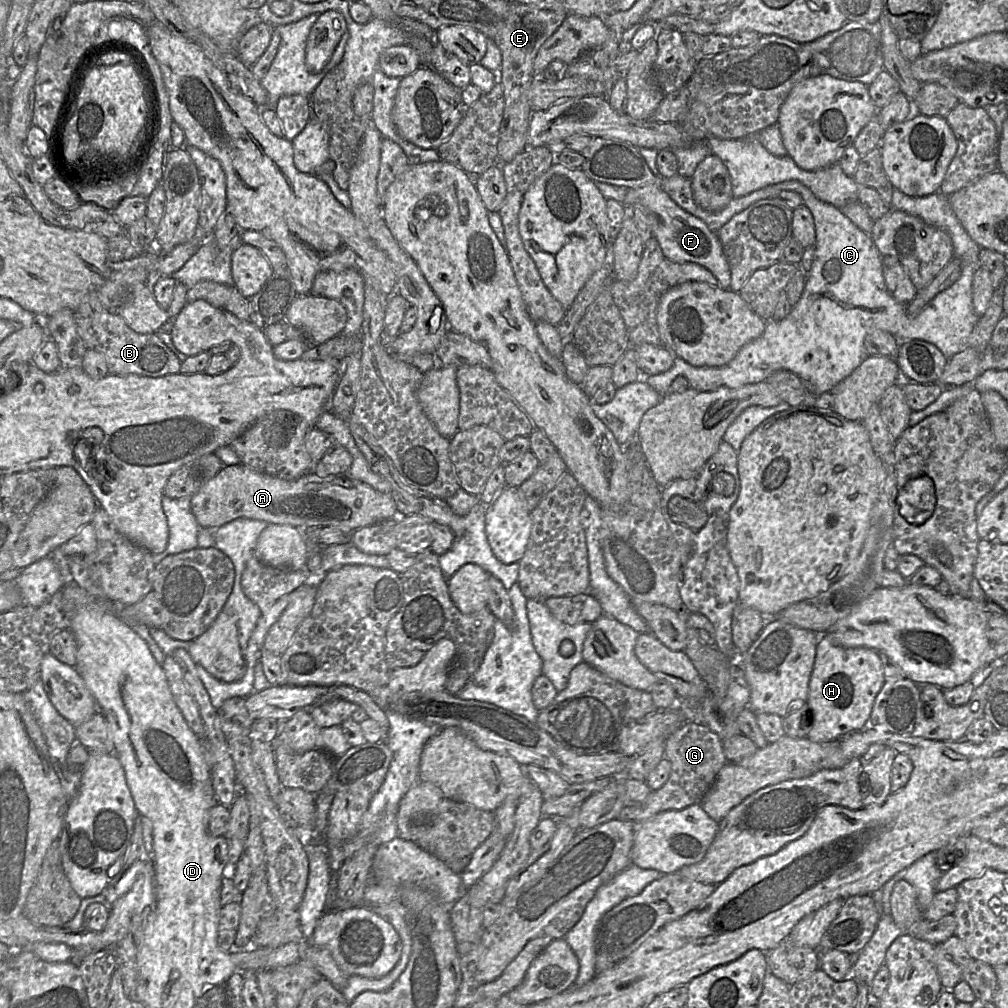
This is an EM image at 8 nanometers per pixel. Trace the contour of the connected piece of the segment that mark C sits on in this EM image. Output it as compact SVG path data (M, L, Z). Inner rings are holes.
M678 173L672 177L662 178L661 188L678 206L691 215L701 219L716 234L735 214L743 211L756 201L766 198L776 198L783 190L794 191L802 197L804 205L809 208L813 215L816 243L814 245L815 260L811 271L806 274L803 296L785 319L781 321L767 321L762 336L743 346L736 357L722 367L694 367L677 357L670 370L657 375L645 376L646 383L658 392L660 396L665 396L670 393L671 385L677 376L685 377L689 382L690 388L694 390L714 392L720 387L735 389L745 385L764 382L771 374L779 370L791 371L801 379L812 382L815 386L815 391L809 394L819 396L831 392L837 384L850 376L868 358L864 340L869 333L875 330L886 331L896 337L900 342L910 340L928 342L937 347L948 359L969 347L969 338L979 320L973 304L973 279L975 272L980 267L979 254L982 248L969 236L954 214L947 195L938 191L923 197L912 197L895 188L893 191L892 209L919 217L927 224L947 232L952 241L954 258L958 258L962 263L960 278L948 289L939 293L917 317L910 318L907 315L906 306L899 304L886 288L882 256L873 243L870 234L864 232L854 224L843 214L841 209L818 199L801 182L797 180L784 181L753 191L740 198L733 198L725 208L718 212L707 211L699 206L693 197L690 179L680 176Z

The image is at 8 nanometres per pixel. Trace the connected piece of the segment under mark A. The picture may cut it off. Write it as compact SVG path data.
M243 464L225 466L190 501L197 523L205 529L217 529L237 518L247 518L296 528L335 527L352 534L359 528L398 517L397 506L390 493L377 491L345 474L321 478L313 472L286 480Z

